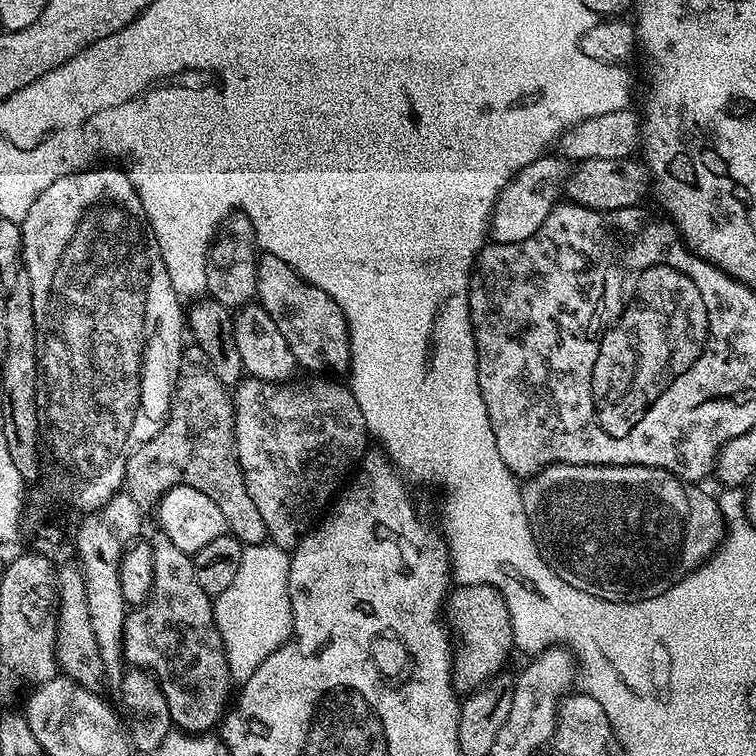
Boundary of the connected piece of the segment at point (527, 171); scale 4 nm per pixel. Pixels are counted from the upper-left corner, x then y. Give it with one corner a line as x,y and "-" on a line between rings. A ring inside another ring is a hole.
545,154
530,162
500,192
490,221
490,236
495,243
526,242
526,238
530,238
530,234
537,232
538,226
546,222
550,210
556,208
568,183
570,164
564,156
552,155

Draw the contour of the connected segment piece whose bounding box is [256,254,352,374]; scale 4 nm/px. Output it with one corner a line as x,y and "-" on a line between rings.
261,255
256,262
256,300
274,318
282,338
290,346
297,365
308,374
336,374
349,371
352,363
348,323
334,298
326,290
309,284
282,258

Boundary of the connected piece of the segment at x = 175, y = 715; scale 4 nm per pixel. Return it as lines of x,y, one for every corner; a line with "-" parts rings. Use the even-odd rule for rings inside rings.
162,534
151,537
150,543
154,558
154,586
147,602
135,605
124,619
124,658
133,669
144,669
156,677
169,703
170,718
179,731
208,734
223,721
234,687
222,634
216,625
214,600
206,594
206,590
202,590
202,586
198,586
189,553
178,550
178,546

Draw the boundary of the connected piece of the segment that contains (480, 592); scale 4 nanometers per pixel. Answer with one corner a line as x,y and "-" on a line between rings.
464,582
448,593
446,624
456,639
452,654
452,685
460,694
476,692
502,672
508,655
514,652
510,610
494,586

